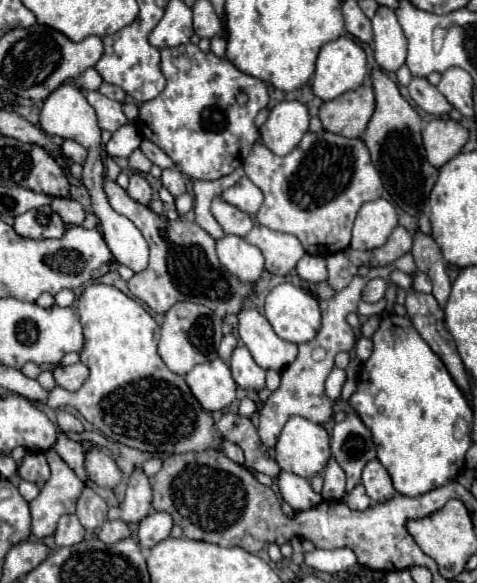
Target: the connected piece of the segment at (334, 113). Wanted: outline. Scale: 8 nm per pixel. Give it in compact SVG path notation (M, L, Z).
M362 84L320 106L320 120L332 134L360 138L374 112L374 92L370 84Z

